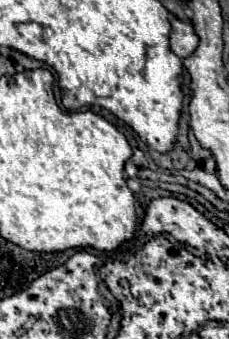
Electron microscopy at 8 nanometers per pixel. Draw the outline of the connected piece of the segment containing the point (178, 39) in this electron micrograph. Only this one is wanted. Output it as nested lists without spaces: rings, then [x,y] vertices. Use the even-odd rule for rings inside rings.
[[[172,19],[172,35],[170,35],[170,45],[172,45],[172,51],[186,59],[194,53],[196,45],[198,45],[198,35],[192,27],[192,23],[186,23],[186,21],[180,21],[180,19]]]

